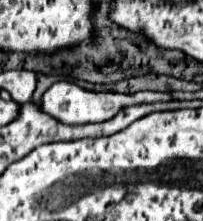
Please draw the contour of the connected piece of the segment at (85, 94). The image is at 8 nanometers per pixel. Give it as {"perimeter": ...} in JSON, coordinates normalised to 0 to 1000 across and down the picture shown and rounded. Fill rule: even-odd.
{"perimeter":[[[276,371],[256,380],[197,443],[197,498],[256,534],[276,534],[305,561],[433,561],[433,552],[512,552],[562,534],[601,489],[660,480],[660,471],[759,471],[759,462],[828,462],[828,452],[906,452],[906,416],[670,416],[670,425],[473,425],[384,398],[345,371]]]}

